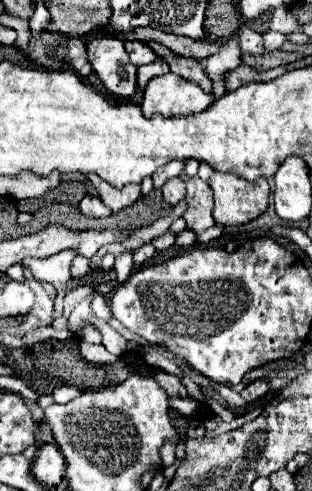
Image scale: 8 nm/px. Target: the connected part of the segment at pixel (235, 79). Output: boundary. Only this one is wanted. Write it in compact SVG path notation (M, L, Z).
M240 64L238 68L234 68L234 70L230 70L230 72L224 74L224 84L226 84L228 90L236 90L238 86L244 86L244 84L248 84L248 82L266 82L266 80L270 80L270 78L276 78L276 76L278 76L276 72L280 72L280 70L258 72L258 70L250 68L250 66L246 66L246 64Z

